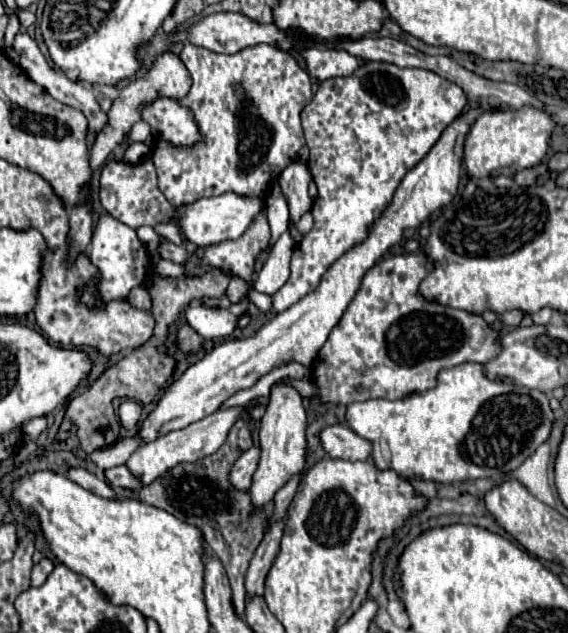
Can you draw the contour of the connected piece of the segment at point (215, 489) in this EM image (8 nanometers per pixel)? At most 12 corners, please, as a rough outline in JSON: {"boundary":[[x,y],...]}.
{"boundary":[[243,407],[223,447],[139,489],[147,505],[203,531],[243,615],[245,573],[267,531],[229,483],[253,445]]}

